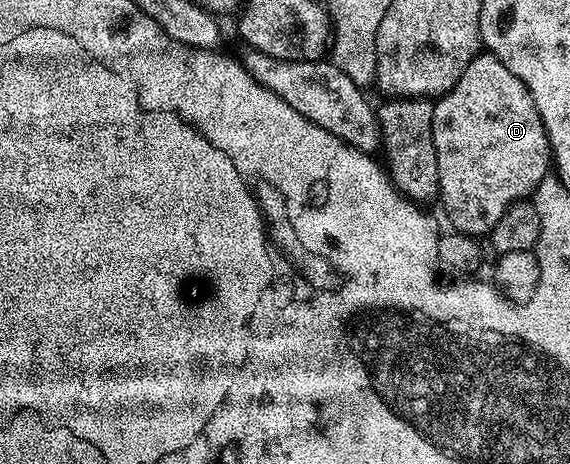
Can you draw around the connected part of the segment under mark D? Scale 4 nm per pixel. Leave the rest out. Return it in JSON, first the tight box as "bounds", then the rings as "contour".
{"bounds":[432,51,552,238],"contour":[[[489,51],[479,52],[477,57],[472,58],[468,67],[464,67],[464,75],[460,75],[458,82],[452,88],[443,93],[434,101],[434,114],[432,115],[432,143],[436,143],[436,159],[438,160],[438,196],[440,206],[446,212],[450,220],[449,228],[455,233],[466,233],[469,237],[485,238],[504,219],[504,213],[511,209],[518,201],[527,200],[538,189],[538,184],[543,181],[552,169],[552,154],[550,151],[550,140],[546,138],[546,128],[540,119],[540,111],[536,111],[536,103],[524,83],[508,71],[500,59],[496,59]]]}

